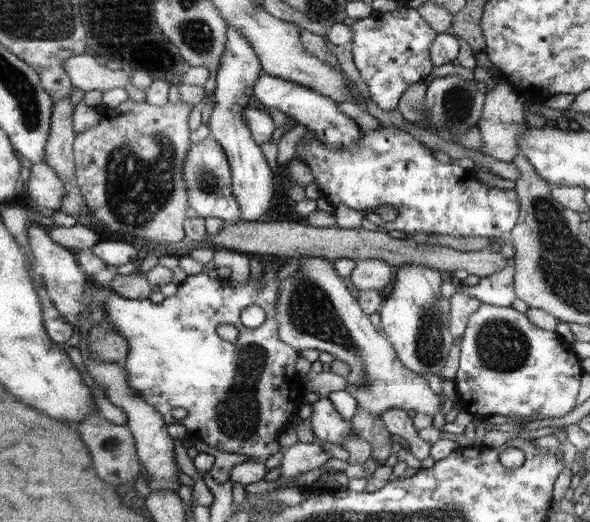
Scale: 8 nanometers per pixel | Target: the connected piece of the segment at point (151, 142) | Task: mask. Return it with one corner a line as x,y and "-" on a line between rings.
129,99
118,106
103,107
100,104
94,109
99,112
100,123
78,133
73,143
76,180
88,210
112,232
162,243
182,242
186,238
183,231
187,222
184,211
190,204
188,187
184,185
183,160
190,147
188,117
194,105
178,101
156,106

